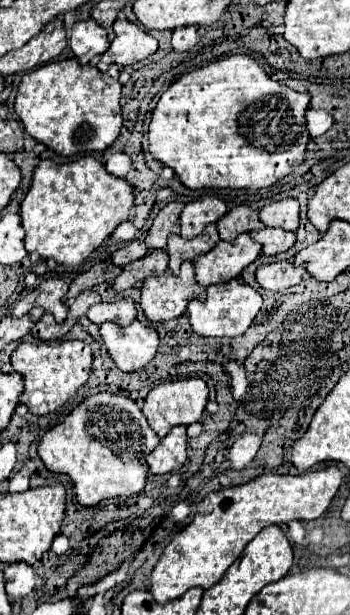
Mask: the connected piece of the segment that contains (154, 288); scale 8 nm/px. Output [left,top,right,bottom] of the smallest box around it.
[139,261,205,323]

